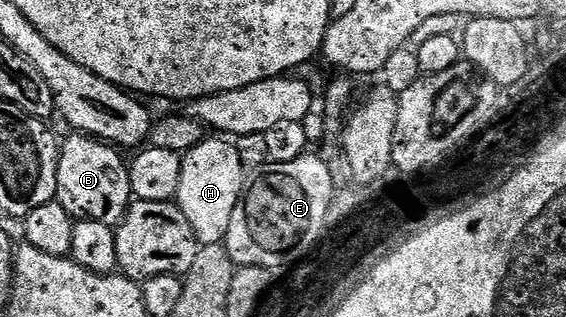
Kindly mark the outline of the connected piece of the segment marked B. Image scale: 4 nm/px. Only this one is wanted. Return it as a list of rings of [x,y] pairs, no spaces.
[[[68,135],[58,149],[56,158],[56,195],[54,200],[62,203],[66,211],[74,219],[81,221],[93,221],[94,223],[106,223],[117,226],[120,220],[128,214],[128,206],[132,204],[132,188],[130,187],[130,175],[126,161],[120,158],[121,150],[105,142],[96,140],[87,135]]]

